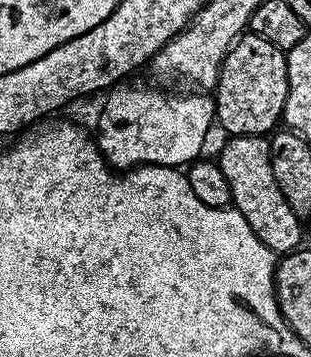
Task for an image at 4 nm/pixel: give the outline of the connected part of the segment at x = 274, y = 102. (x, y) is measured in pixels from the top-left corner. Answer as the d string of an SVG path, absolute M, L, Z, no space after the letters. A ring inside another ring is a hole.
M243 34L224 56L218 84L212 94L217 125L222 125L230 136L269 135L283 121L289 87L284 51L276 48L276 44L268 44L268 40L260 40L260 36Z

